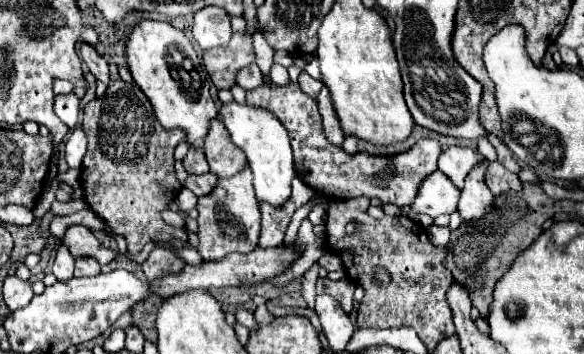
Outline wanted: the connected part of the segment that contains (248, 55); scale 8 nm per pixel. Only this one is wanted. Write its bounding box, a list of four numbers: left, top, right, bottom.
[202,16,254,90]

